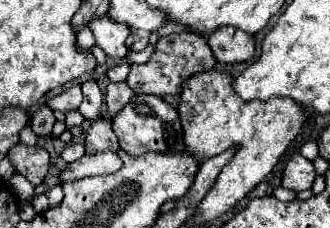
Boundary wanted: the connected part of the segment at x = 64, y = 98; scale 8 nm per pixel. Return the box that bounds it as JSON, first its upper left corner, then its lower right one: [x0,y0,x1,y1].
[48,85,82,111]

